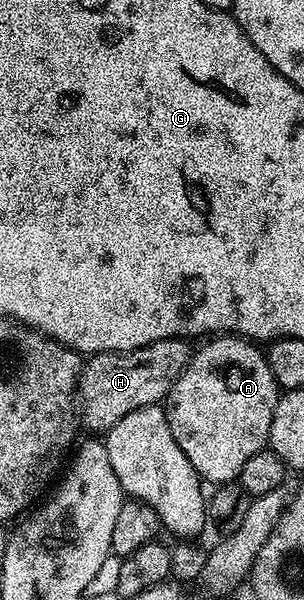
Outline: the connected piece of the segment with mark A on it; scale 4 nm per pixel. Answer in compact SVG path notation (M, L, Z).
M220 334L208 342L205 348L197 347L193 351L186 370L182 370L168 391L166 411L174 440L190 460L201 481L219 486L235 481L243 464L267 445L274 406L280 400L282 389L270 370L267 355L261 349L259 352L256 349L259 347L253 341L236 334Z

